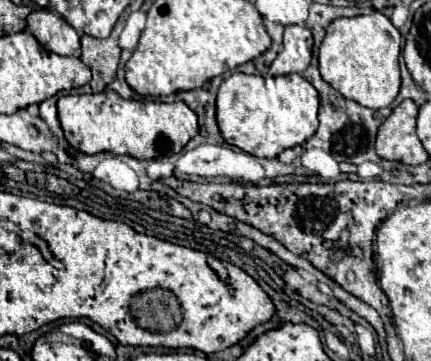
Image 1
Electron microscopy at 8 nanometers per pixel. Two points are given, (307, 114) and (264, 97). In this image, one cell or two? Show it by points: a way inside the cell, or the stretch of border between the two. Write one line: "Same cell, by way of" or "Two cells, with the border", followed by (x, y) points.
Same cell, by way of (302, 105), (296, 112), (270, 108)

